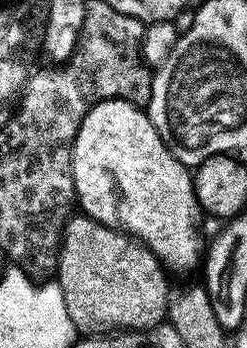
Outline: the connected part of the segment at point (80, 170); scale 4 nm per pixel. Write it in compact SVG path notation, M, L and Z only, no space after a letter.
M101 101L85 116L77 132L77 137L73 140L73 182L77 192L76 204L84 216L104 225L109 225L113 229L122 230L128 233L130 237L140 241L141 244L146 245L170 274L189 273L196 265L198 268L202 264L203 245L201 249L201 233L197 230L197 216L202 216L203 210L197 203L197 196L193 190L193 178L186 165L179 159L175 159L169 146L163 143L163 139L155 131L153 124L149 122L148 112L144 108L132 105L129 101Z

